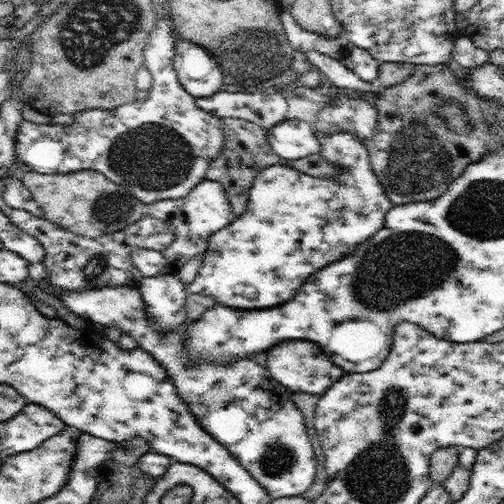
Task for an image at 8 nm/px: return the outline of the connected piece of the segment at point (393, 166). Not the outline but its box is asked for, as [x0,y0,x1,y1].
[364,64,498,205]

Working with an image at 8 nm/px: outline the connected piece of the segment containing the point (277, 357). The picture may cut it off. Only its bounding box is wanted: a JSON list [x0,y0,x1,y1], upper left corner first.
[265,340,344,396]

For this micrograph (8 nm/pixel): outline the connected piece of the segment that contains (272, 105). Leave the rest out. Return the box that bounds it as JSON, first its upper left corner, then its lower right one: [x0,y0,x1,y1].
[196,92,288,128]

